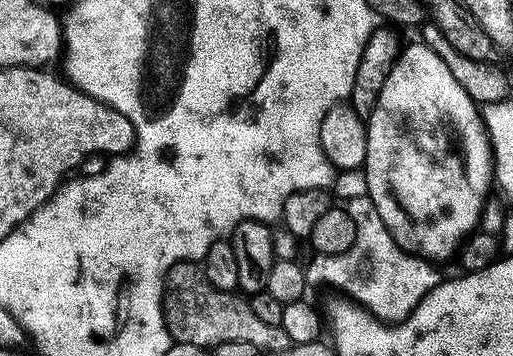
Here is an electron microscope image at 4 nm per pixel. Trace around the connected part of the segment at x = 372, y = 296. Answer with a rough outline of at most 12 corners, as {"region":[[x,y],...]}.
{"region":[[369,196],[344,207],[356,242],[315,255],[307,285],[335,288],[385,323],[442,283],[402,249]]}

